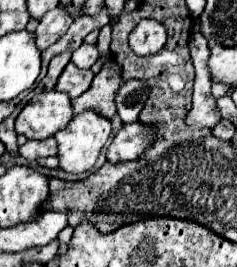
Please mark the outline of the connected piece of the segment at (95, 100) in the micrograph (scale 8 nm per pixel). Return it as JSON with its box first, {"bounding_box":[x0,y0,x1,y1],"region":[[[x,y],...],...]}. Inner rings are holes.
{"bounding_box":[73,60,121,120],"region":[[[107,60],[101,68],[101,72],[93,78],[93,84],[89,90],[85,90],[79,98],[73,100],[73,112],[81,114],[85,110],[93,110],[99,116],[111,120],[115,116],[115,92],[119,90],[121,76],[119,76],[119,66],[115,60]]]}

